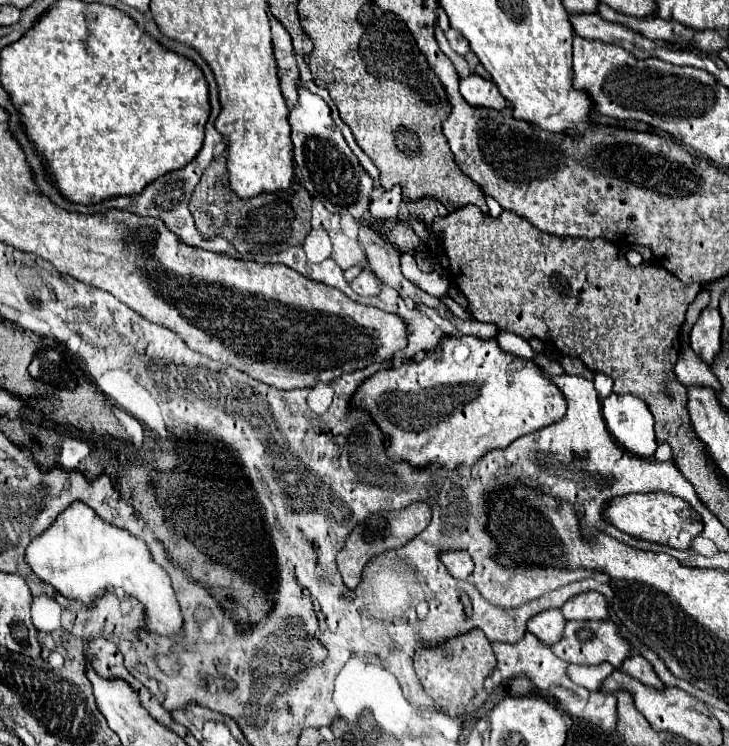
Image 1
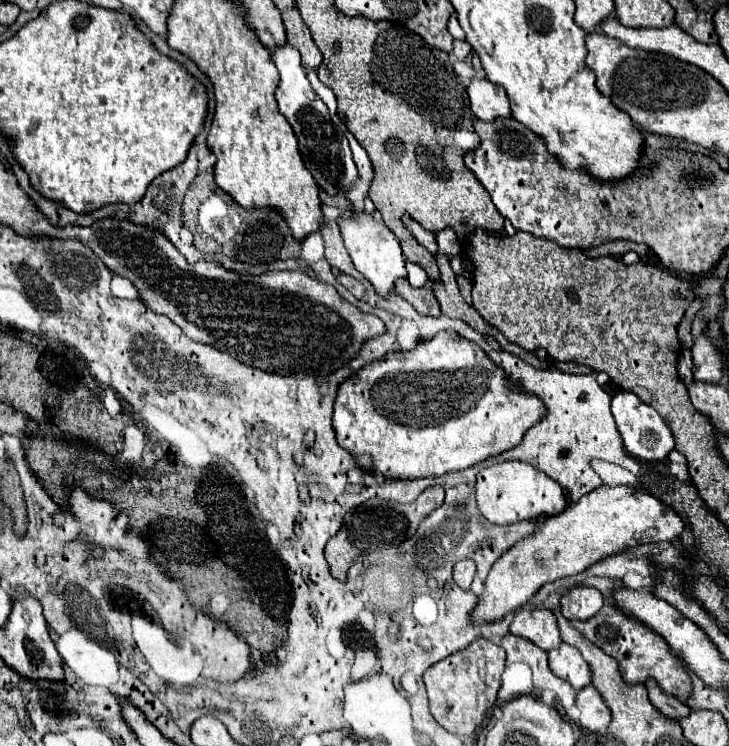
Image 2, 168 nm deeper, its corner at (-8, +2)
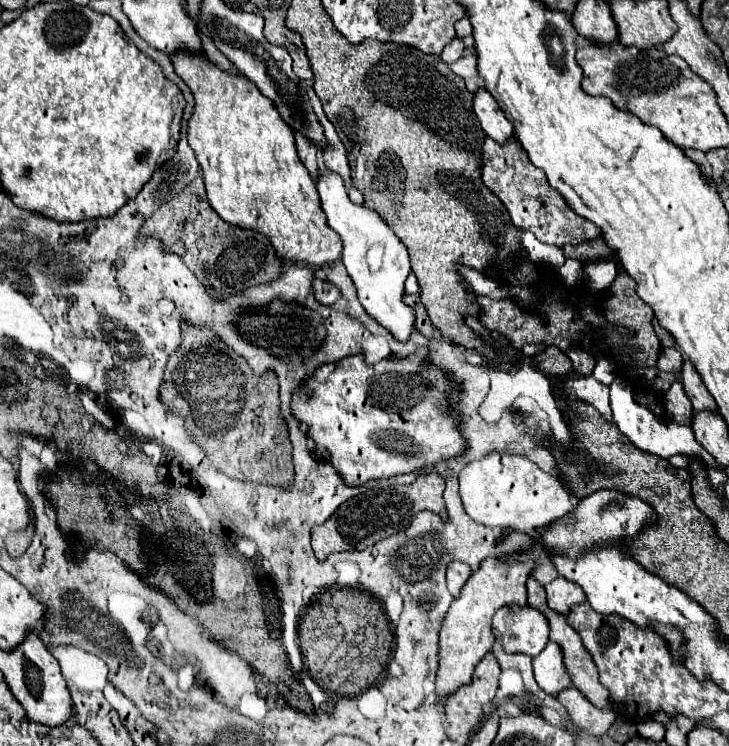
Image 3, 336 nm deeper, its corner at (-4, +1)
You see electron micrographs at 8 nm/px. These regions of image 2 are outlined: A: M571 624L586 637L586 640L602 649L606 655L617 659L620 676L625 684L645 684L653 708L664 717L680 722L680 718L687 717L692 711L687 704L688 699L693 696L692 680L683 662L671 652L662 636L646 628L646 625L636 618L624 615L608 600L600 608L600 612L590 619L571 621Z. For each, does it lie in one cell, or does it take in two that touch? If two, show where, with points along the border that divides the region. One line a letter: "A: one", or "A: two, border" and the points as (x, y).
A: two, border (644, 683), (651, 679), (664, 692), (686, 704)

